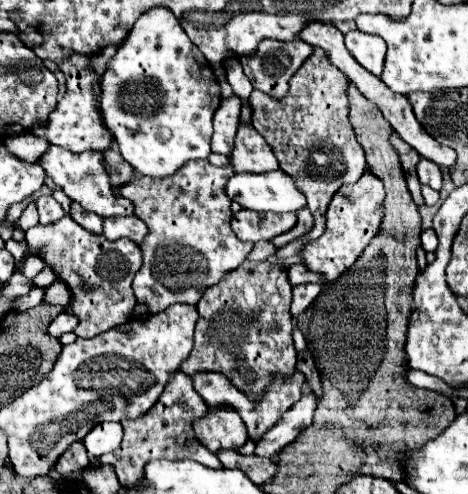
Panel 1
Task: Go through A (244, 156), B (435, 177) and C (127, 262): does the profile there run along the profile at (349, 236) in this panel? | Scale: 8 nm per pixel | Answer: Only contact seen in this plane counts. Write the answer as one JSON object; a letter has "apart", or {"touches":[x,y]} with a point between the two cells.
{"A":"apart","B":"apart","C":"apart"}

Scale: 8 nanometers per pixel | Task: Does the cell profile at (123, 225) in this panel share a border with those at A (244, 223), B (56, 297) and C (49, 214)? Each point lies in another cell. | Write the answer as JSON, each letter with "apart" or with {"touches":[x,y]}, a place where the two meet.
{"A":"apart","B":"apart","C":"apart"}

